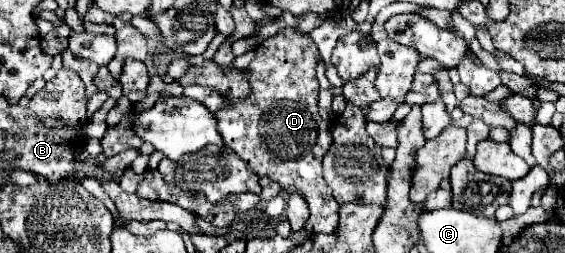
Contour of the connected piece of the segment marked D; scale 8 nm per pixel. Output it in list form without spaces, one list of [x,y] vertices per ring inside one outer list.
[[[294,28],[280,30],[276,36],[256,46],[256,58],[246,68],[252,86],[250,96],[240,102],[226,100],[230,108],[220,108],[214,114],[214,118],[218,120],[216,128],[224,138],[224,144],[234,152],[238,152],[238,156],[244,158],[260,178],[268,176],[276,180],[286,192],[296,188],[296,192],[304,192],[304,196],[308,196],[308,206],[310,206],[310,218],[306,222],[308,232],[334,232],[338,220],[338,204],[332,198],[330,186],[326,186],[322,178],[322,158],[332,144],[332,136],[328,136],[330,122],[328,120],[318,122],[316,98],[320,90],[316,80],[316,62],[318,62],[318,52],[310,34]]]

